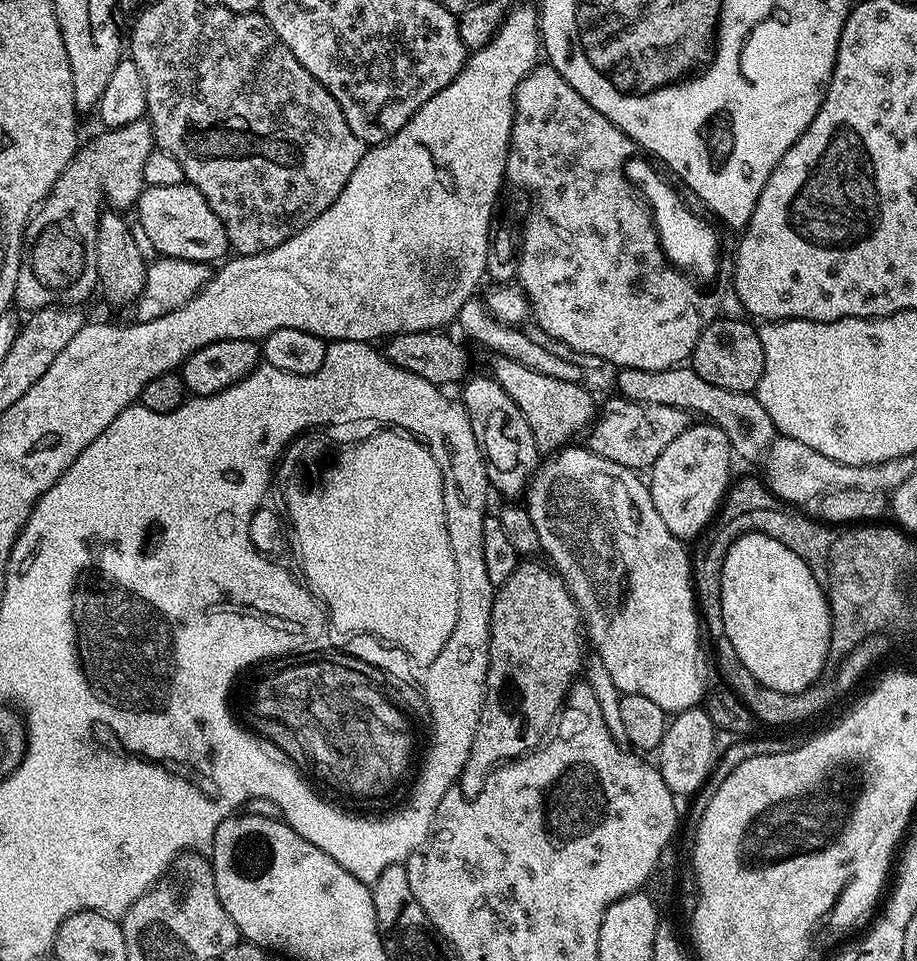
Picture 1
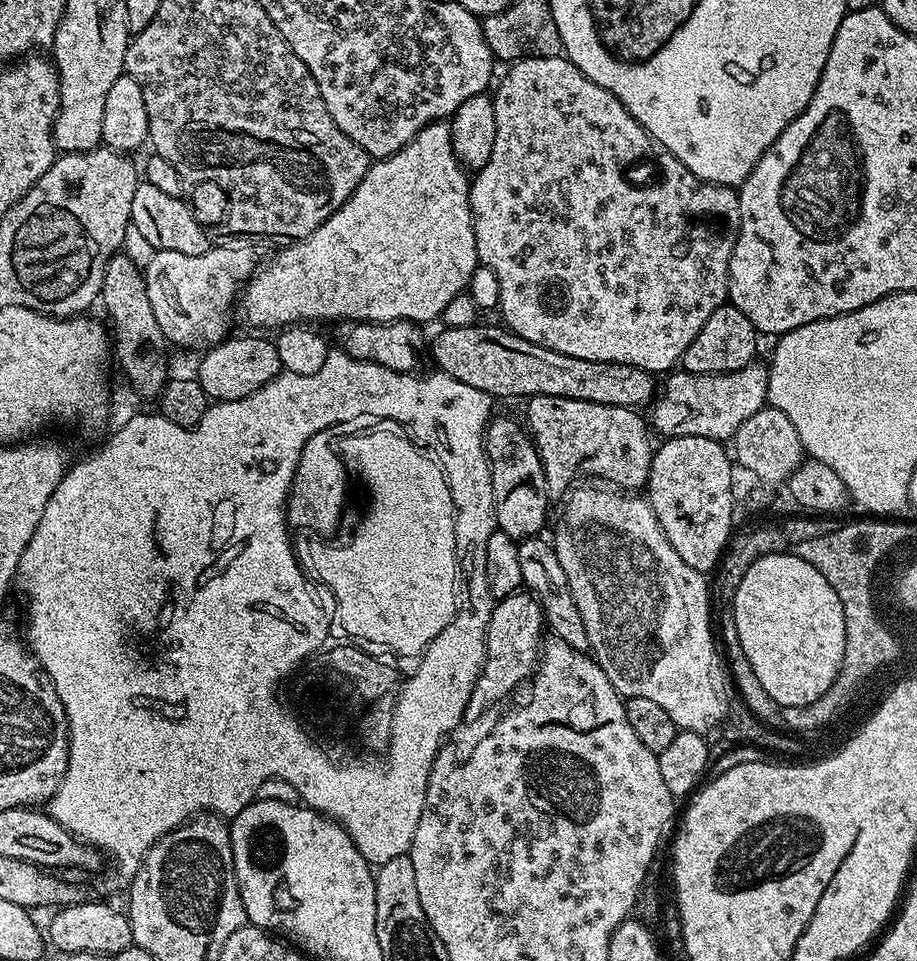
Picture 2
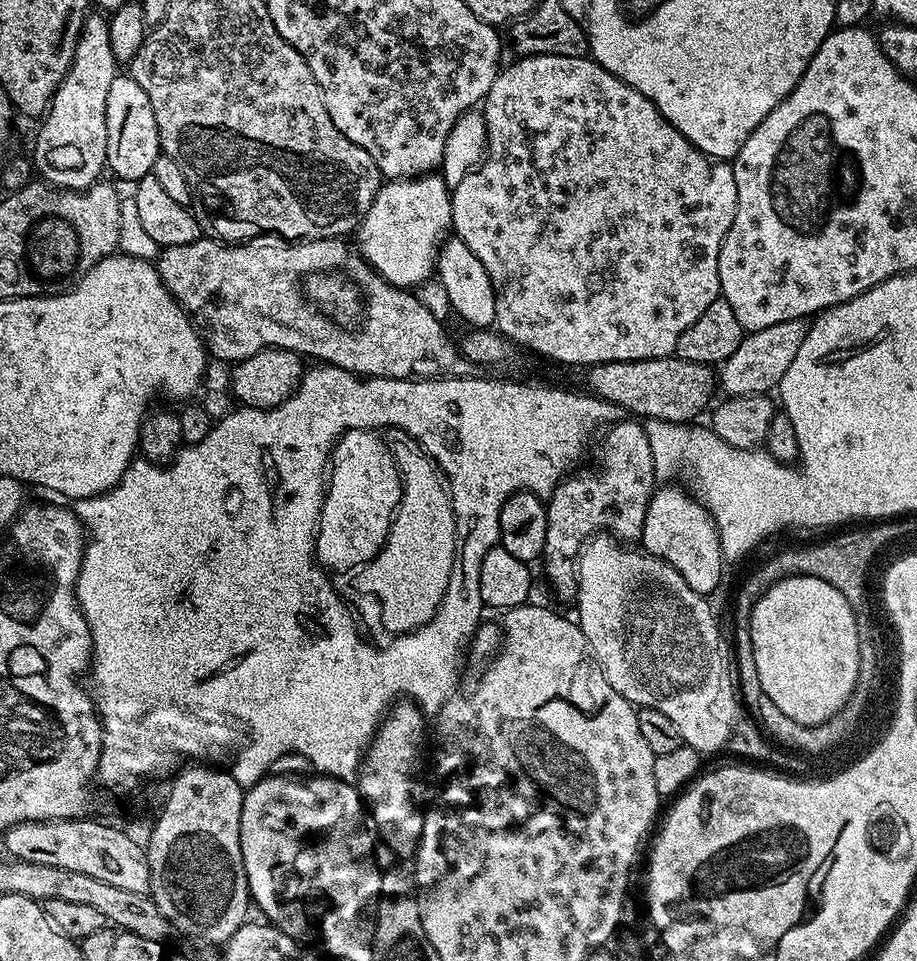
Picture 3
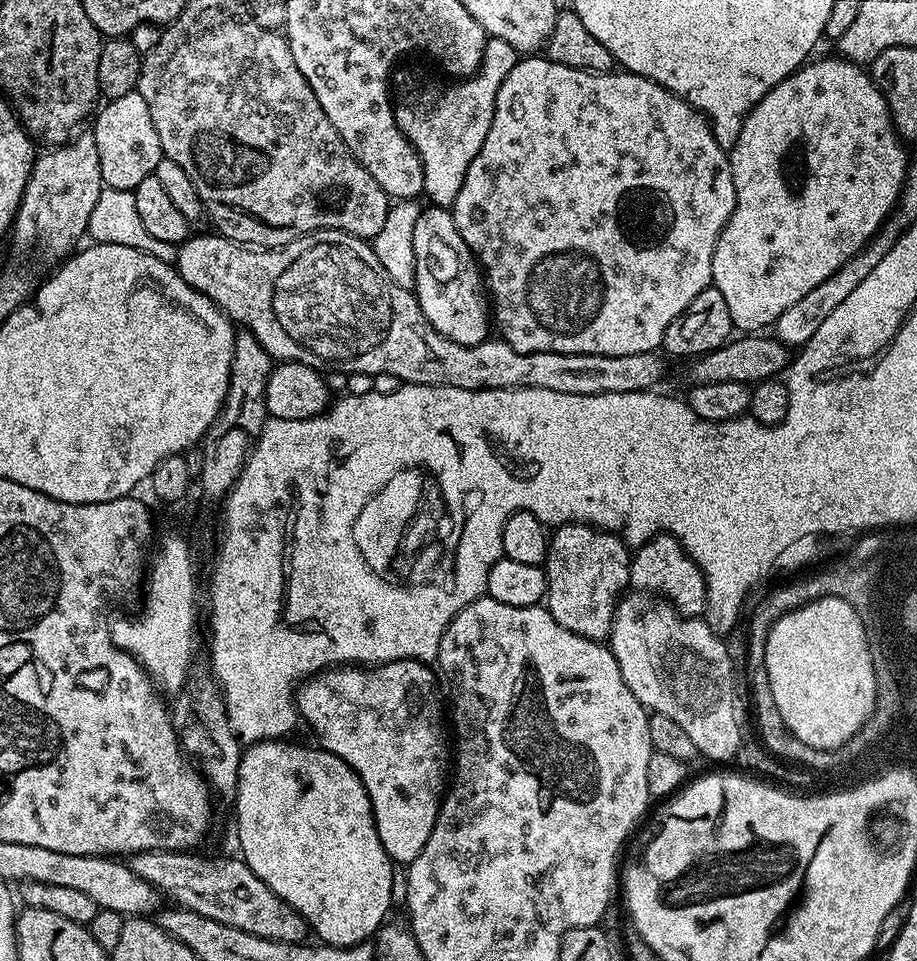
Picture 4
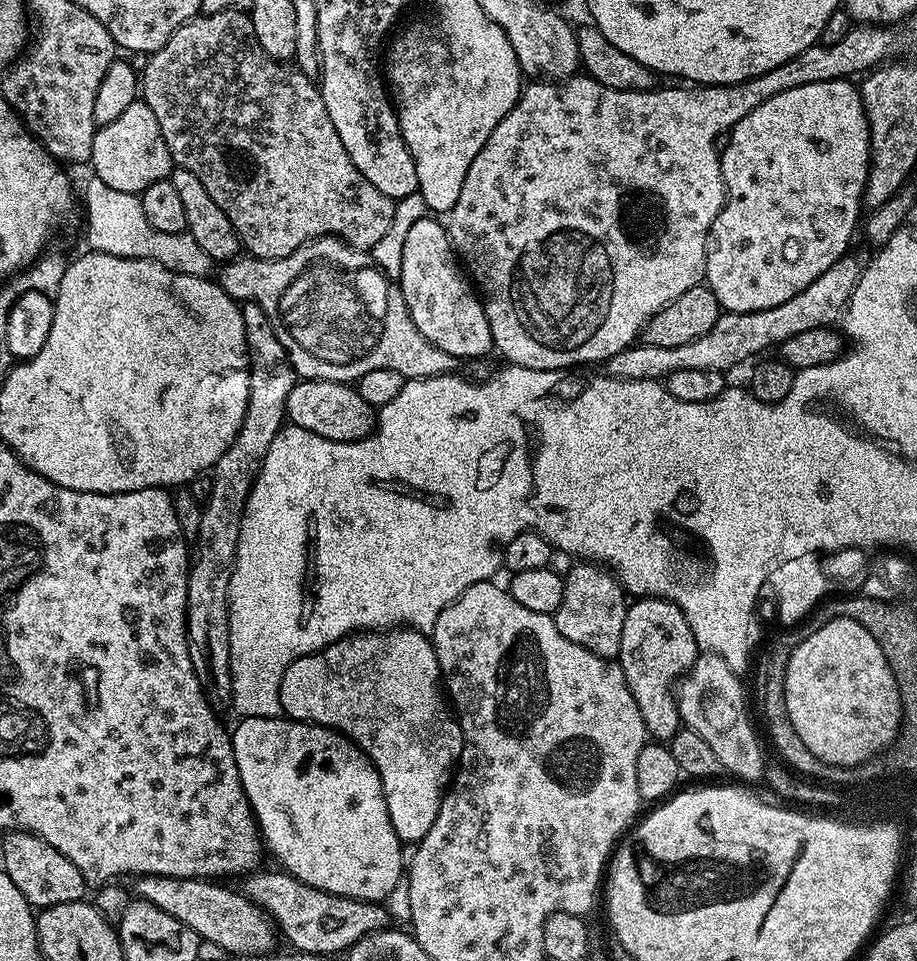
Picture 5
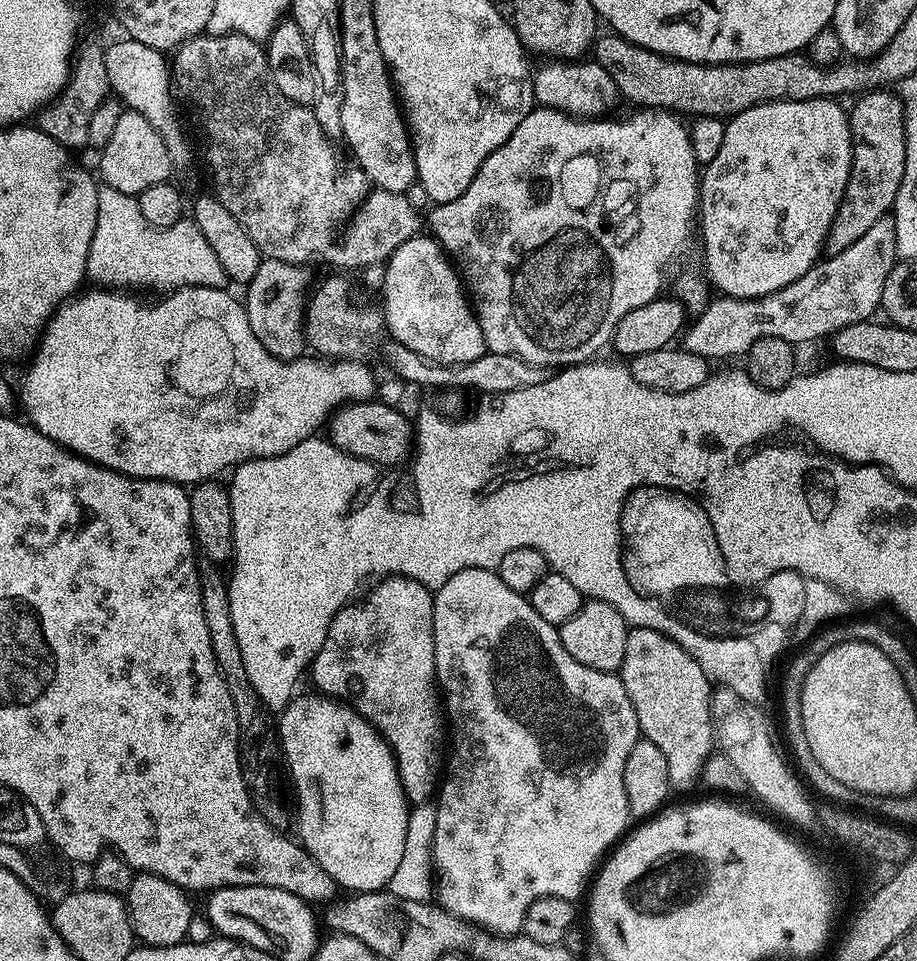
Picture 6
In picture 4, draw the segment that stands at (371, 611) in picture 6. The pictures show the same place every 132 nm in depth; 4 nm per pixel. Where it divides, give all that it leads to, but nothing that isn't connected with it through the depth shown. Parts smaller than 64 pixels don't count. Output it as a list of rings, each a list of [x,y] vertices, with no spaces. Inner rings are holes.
[[[395,660],[389,664],[377,664],[375,666],[337,666],[326,668],[323,672],[317,672],[315,676],[308,677],[297,687],[296,690],[296,711],[299,719],[304,720],[312,727],[312,732],[317,736],[319,747],[324,748],[330,754],[342,758],[355,772],[360,775],[361,782],[366,786],[366,794],[370,798],[372,813],[376,819],[376,829],[378,838],[382,838],[382,846],[386,854],[391,858],[393,865],[407,866],[422,854],[422,846],[426,846],[426,838],[434,830],[434,822],[438,818],[440,801],[446,791],[446,781],[450,776],[450,736],[446,731],[446,716],[440,712],[428,712],[436,704],[436,684],[438,688],[438,676],[435,671],[432,672],[427,663],[422,660]]]

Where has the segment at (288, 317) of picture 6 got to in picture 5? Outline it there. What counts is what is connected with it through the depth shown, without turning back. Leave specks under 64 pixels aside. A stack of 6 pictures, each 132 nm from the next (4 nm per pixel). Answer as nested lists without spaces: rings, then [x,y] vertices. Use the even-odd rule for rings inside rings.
[[[248,302],[241,307],[244,319],[246,342],[248,343],[248,377],[250,378],[250,394],[242,426],[234,438],[234,442],[218,458],[218,462],[210,469],[212,485],[206,497],[206,503],[200,510],[198,522],[198,538],[190,548],[190,567],[188,570],[188,649],[190,662],[194,662],[196,676],[203,684],[209,701],[217,705],[227,705],[232,699],[232,671],[230,670],[230,610],[228,595],[230,594],[230,578],[236,565],[238,538],[242,530],[244,507],[252,489],[252,483],[260,472],[262,462],[270,450],[270,442],[274,442],[281,428],[285,427],[288,411],[286,398],[290,398],[290,390],[294,390],[297,374],[290,358],[286,354],[286,346],[278,342],[278,334],[274,334],[274,326],[270,326],[270,318],[261,310],[260,305]]]

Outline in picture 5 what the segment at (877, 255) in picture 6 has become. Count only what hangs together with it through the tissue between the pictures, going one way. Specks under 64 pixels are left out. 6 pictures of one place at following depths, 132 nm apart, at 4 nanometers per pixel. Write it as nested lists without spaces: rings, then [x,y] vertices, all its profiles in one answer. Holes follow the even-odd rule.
[[[846,254],[838,262],[834,262],[834,266],[830,266],[830,270],[826,270],[826,274],[814,278],[814,282],[810,282],[810,286],[806,286],[806,290],[802,290],[802,294],[794,294],[794,298],[782,302],[782,306],[770,306],[770,310],[758,310],[757,312],[721,311],[718,322],[714,322],[714,326],[710,326],[710,330],[706,330],[706,334],[702,334],[702,338],[698,338],[694,342],[686,342],[683,346],[654,346],[637,342],[631,348],[622,350],[611,356],[609,360],[603,361],[603,371],[607,375],[617,376],[620,380],[654,380],[657,382],[674,374],[674,370],[706,370],[709,368],[715,372],[727,373],[728,368],[750,359],[751,356],[759,357],[764,354],[759,354],[759,352],[764,352],[767,348],[775,349],[782,342],[786,342],[786,338],[790,338],[794,334],[802,334],[802,330],[814,330],[835,325],[841,319],[848,299],[852,297],[852,292],[856,288],[857,282],[860,281],[861,271],[862,264],[859,264],[852,254]]]

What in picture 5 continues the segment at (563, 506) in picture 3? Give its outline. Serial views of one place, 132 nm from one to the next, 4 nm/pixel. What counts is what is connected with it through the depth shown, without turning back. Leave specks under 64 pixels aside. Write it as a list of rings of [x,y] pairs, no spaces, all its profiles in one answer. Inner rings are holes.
[[[576,562],[569,572],[563,573],[564,589],[562,590],[562,602],[554,614],[558,631],[570,642],[578,642],[590,654],[598,654],[603,660],[616,660],[620,654],[622,646],[622,622],[626,622],[629,601],[626,599],[626,593],[619,580],[612,575],[607,567],[601,566],[595,562]]]

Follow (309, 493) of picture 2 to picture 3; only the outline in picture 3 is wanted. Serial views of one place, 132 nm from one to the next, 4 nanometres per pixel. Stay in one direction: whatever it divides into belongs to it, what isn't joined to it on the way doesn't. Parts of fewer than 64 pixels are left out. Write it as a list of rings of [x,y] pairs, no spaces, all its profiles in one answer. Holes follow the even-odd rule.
[[[353,429],[336,442],[330,457],[330,475],[326,480],[324,505],[320,511],[320,527],[316,529],[315,559],[329,573],[352,572],[363,569],[384,546],[392,528],[392,517],[400,504],[400,471],[383,435],[367,429]]]

